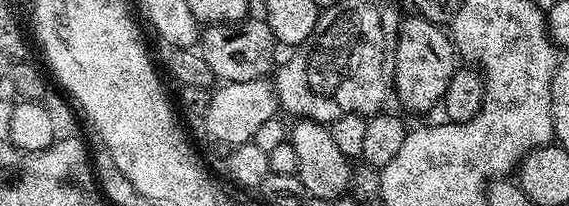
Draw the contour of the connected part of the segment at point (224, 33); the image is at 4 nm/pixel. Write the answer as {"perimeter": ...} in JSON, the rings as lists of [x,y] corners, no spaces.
{"perimeter":[[[245,17],[234,23],[214,23],[205,26],[199,32],[199,53],[202,57],[206,57],[206,65],[210,65],[210,69],[216,74],[217,80],[224,83],[241,83],[242,81],[262,79],[273,74],[274,64],[277,62],[276,50],[278,50],[278,44],[276,38],[270,29],[270,25],[263,18],[252,18]]]}

